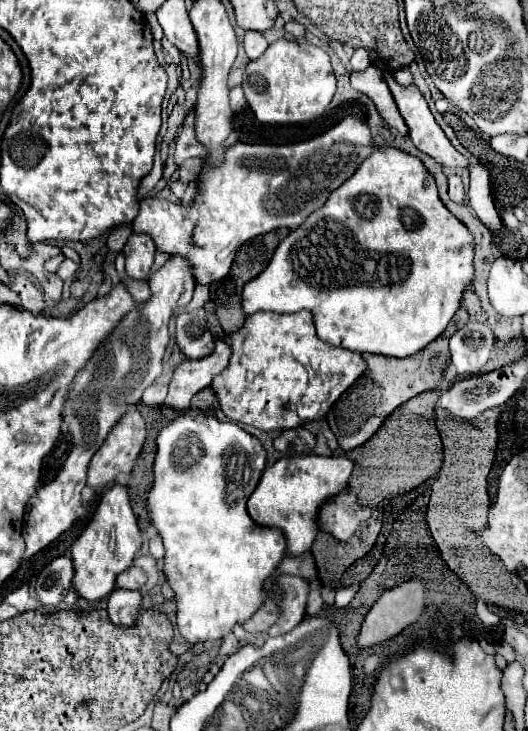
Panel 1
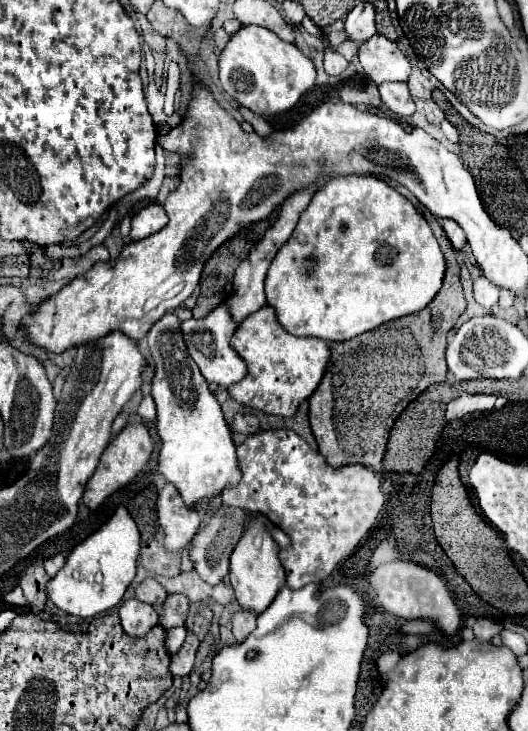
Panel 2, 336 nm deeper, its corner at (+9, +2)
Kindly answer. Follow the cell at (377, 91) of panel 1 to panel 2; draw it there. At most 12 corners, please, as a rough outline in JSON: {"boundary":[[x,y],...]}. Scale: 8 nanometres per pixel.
{"boundary":[[332,49],[324,53],[326,73],[340,75],[348,61]]}

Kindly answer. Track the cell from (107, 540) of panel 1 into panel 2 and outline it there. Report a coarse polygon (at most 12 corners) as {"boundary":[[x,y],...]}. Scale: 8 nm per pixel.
{"boundary":[[120,505],[72,549],[48,599],[84,619],[122,601],[138,527]]}

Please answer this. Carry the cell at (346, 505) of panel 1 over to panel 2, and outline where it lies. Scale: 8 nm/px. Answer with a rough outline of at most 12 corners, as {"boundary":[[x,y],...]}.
{"boundary":[[294,431],[250,435],[222,503],[290,537],[290,589],[354,555],[380,477]]}

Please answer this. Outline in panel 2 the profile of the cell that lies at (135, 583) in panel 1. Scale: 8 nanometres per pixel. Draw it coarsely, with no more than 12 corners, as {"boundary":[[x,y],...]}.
{"boundary":[[152,577],[136,587],[136,599],[164,603],[168,593]]}

